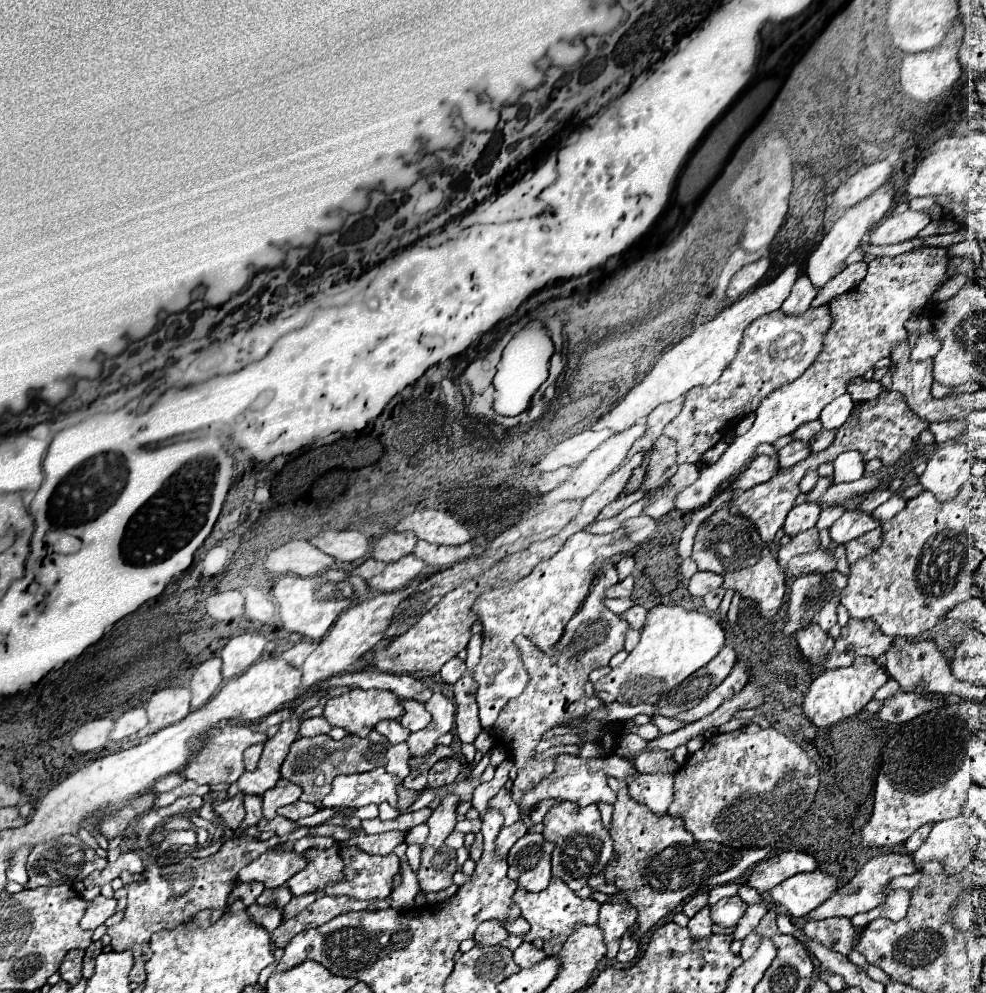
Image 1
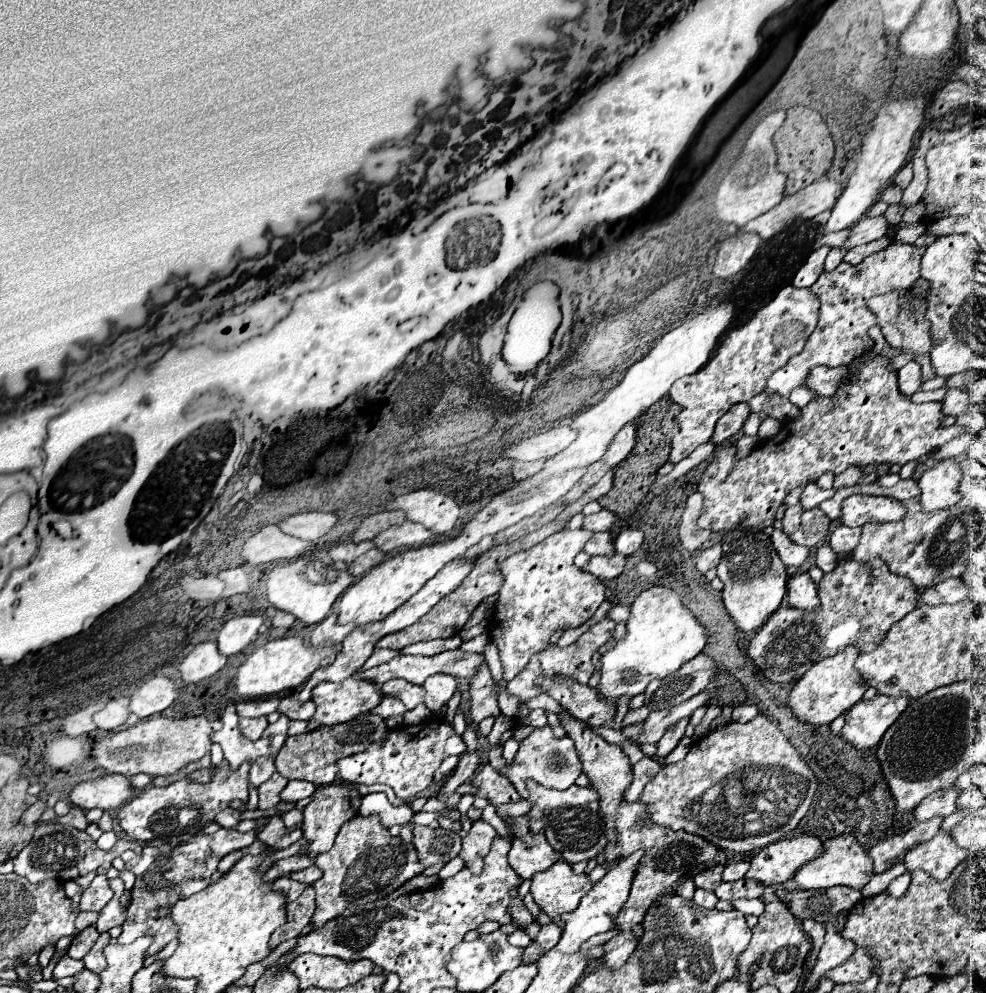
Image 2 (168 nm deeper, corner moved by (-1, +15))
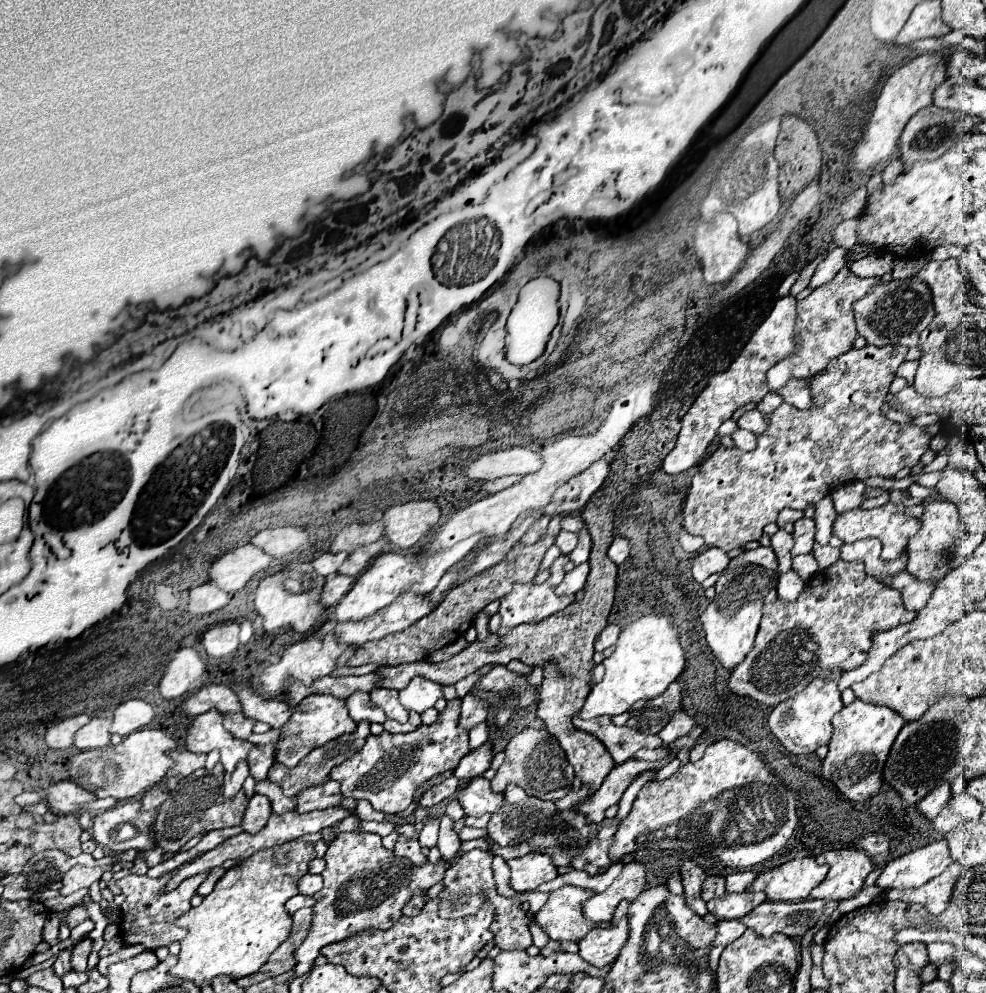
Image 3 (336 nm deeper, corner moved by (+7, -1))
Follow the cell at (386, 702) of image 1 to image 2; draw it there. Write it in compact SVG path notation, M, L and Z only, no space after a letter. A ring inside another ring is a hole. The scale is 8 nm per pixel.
M351 676L339 684L317 684L311 700L315 702L317 710L307 722L307 730L317 730L321 726L351 722L355 716L371 712L379 704L381 694L373 682Z

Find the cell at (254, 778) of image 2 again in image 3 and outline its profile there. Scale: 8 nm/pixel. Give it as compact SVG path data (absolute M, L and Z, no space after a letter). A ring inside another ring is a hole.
M271 744L269 746L253 746L251 758L247 758L247 764L249 764L251 776L255 778L255 782L261 782L267 778L273 758L275 758L275 748Z

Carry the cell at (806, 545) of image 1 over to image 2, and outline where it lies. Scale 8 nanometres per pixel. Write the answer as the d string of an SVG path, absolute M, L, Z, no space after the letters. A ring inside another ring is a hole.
M819 508L805 510L803 516L801 516L801 526L799 526L799 530L793 532L789 538L791 538L795 544L807 546L807 548L817 546L817 544L823 542L823 538L827 536L829 524L831 524L831 520L829 520Z

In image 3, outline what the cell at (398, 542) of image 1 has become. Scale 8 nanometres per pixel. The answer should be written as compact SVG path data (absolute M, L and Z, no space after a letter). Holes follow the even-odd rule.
M377 520L375 524L351 524L345 526L337 538L333 540L329 552L337 554L337 552L353 552L361 546L367 546L371 542L377 542L379 538L385 536L385 526L381 520Z

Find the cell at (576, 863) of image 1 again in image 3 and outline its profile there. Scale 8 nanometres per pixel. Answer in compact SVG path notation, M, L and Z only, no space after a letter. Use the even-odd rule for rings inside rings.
M519 786L507 788L505 802L499 814L493 814L487 824L489 838L493 838L499 846L509 846L513 842L525 840L533 852L549 854L555 866L569 866L571 860L579 856L593 838L597 838L599 824L587 822L587 818L581 816L581 812L577 812L575 806L559 812L553 802L533 798ZM507 800L511 800L511 812L507 812L507 804L505 804Z

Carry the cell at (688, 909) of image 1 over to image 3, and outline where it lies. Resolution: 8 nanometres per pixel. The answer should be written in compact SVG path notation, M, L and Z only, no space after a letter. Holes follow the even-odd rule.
M709 876L705 882L703 882L703 890L701 890L701 898L705 902L717 898L717 896L723 896L725 894L725 878L721 876Z

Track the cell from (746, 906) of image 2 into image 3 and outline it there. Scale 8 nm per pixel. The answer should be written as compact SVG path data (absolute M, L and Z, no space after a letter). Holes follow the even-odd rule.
M731 920L731 922L717 922L717 930L719 930L719 936L715 938L715 944L721 944L721 946L727 946L731 942L735 942L743 932L745 932L747 926L741 926L741 920Z

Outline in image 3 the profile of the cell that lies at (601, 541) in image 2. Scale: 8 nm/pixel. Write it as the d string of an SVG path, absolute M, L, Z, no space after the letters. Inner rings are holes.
M581 530L581 532L579 532L579 544L577 544L577 548L569 554L569 558L571 558L571 562L577 566L577 564L583 564L583 562L589 560L589 552L591 552L591 536L589 536L587 530Z

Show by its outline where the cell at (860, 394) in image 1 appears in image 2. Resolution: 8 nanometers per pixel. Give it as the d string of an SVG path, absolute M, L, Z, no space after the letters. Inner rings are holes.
M839 366L839 368L813 368L807 376L807 388L815 392L817 396L833 396L843 380L849 378L849 368Z

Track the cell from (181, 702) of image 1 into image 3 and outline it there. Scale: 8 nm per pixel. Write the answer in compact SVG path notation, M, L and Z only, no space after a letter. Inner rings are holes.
M127 700L119 704L113 716L111 732L119 736L129 736L131 732L137 732L145 728L155 716L155 708L145 700Z

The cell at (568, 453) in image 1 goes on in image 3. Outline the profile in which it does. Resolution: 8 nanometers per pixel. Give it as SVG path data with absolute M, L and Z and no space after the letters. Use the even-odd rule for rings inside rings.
M509 448L501 452L491 452L485 456L479 456L475 462L471 462L465 470L465 474L473 480L495 480L509 474L529 474L543 466L543 458L529 450L529 448Z

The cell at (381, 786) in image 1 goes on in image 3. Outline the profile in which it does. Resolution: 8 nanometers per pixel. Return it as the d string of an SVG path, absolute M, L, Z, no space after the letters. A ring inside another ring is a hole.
M447 702L443 714L431 726L421 724L409 734L369 736L365 746L353 756L331 770L331 778L341 782L341 794L353 800L367 800L375 810L385 814L397 814L413 802L413 792L419 784L431 776L455 768L459 760L469 752L469 736L457 726L461 702Z

